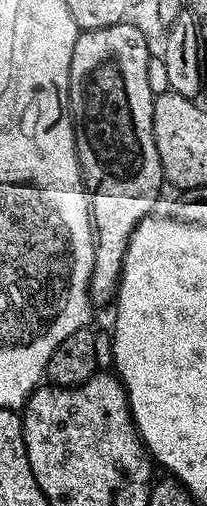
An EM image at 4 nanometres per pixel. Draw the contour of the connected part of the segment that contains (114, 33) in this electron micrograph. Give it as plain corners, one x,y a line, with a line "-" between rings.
122,22
115,26
103,26
99,30
90,32
82,31
75,42
75,50
71,50
71,70
69,71
69,116
73,119
73,133
77,139
77,157
81,163
81,179
85,182
85,192
89,195
89,221
93,224
93,249
95,250
95,262
89,279
89,299
94,305
100,306
114,299
117,294
117,283
121,281
121,263
127,254
127,246
131,234
137,228
137,223
154,211
157,199
161,196
161,163
159,162
159,150
155,146
155,134
153,133
153,97
151,86
147,86
147,66
151,49
145,41
145,36
130,22

